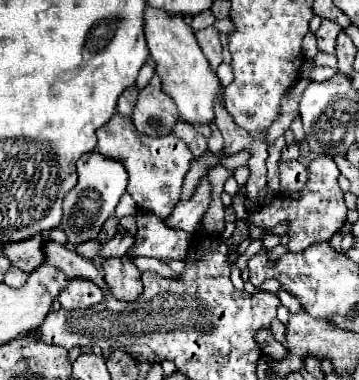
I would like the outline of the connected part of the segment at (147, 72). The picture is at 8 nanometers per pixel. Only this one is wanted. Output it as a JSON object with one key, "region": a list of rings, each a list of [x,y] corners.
{"region":[[[146,63],[139,72],[137,79],[137,87],[139,90],[144,89],[155,73],[155,68],[153,64]]]}

